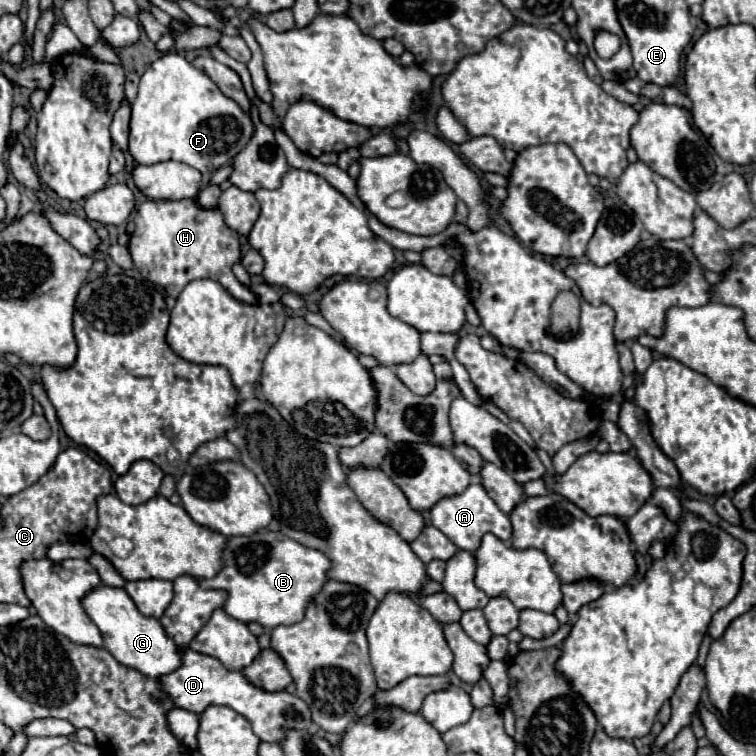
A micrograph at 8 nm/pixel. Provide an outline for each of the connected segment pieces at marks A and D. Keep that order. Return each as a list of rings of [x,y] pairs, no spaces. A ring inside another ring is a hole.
[[[471,482],[461,494],[441,498],[431,508],[431,524],[439,528],[457,548],[467,552],[475,552],[475,548],[479,548],[479,536],[483,536],[483,532],[493,532],[503,542],[511,538],[509,516],[497,508],[497,504],[491,500],[491,496],[487,494],[481,482]]]
[[[181,648],[181,666],[173,670],[171,674],[157,678],[159,688],[171,698],[175,708],[187,710],[187,712],[203,712],[207,704],[217,706],[229,706],[243,718],[251,722],[253,732],[267,742],[279,742],[283,738],[285,728],[311,728],[311,712],[303,700],[299,700],[293,694],[281,692],[265,692],[251,682],[241,672],[231,672],[219,664],[213,656],[195,652],[191,648]]]

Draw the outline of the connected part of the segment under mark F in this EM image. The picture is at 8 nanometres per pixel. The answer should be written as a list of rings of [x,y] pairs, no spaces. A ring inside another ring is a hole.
[[[167,52],[155,60],[139,80],[139,94],[131,106],[131,134],[129,134],[129,152],[137,164],[157,164],[165,160],[177,160],[197,168],[201,174],[209,174],[229,164],[251,140],[253,122],[239,104],[227,98],[219,86],[201,70],[191,66],[181,54]]]

